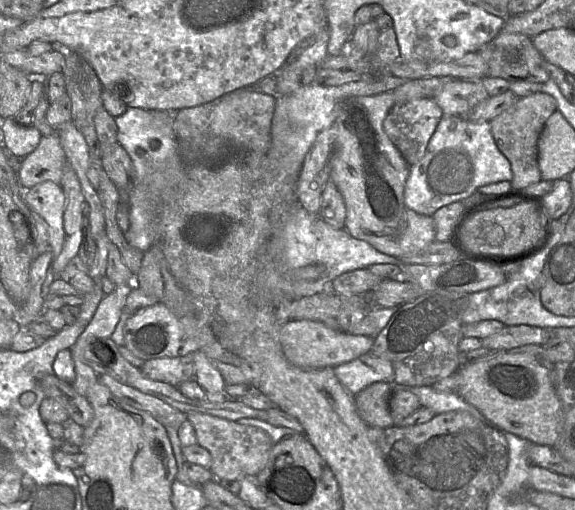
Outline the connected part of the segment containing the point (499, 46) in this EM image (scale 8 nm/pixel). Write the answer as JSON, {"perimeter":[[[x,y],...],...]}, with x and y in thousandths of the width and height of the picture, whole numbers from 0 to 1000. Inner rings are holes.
{"perimeter":[[[903,65],[868,67],[831,98],[847,120],[847,149],[875,153],[885,161],[920,159],[948,163],[958,151],[944,131],[943,106],[925,75]]]}

